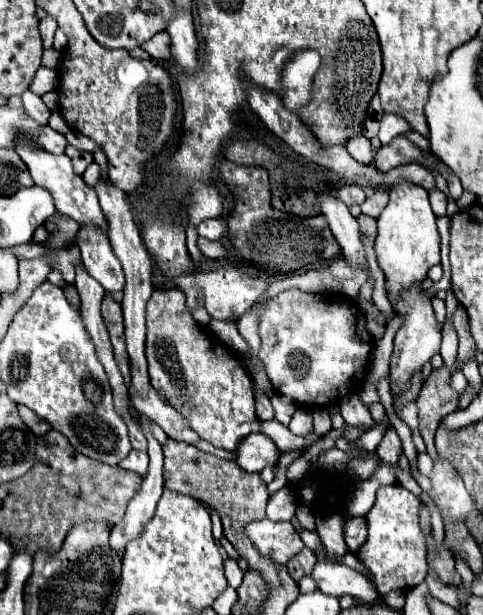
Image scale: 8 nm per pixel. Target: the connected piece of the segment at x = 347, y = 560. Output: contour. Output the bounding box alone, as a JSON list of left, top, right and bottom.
[341,553,375,587]

